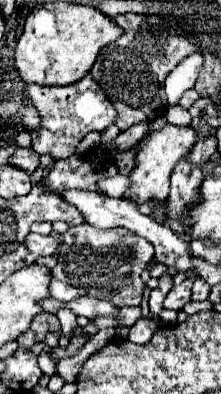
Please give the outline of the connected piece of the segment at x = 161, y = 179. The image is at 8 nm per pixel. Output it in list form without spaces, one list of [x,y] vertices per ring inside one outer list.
[[[167,123],[161,131],[155,131],[143,145],[139,145],[137,167],[129,173],[131,189],[125,193],[125,197],[133,199],[139,205],[143,205],[147,201],[159,201],[159,205],[155,207],[155,221],[165,223],[165,213],[163,213],[165,205],[163,205],[163,201],[167,201],[171,171],[179,163],[179,159],[183,159],[193,149],[195,141],[197,141],[197,129],[191,127],[191,125],[189,127],[179,127],[179,125]]]

